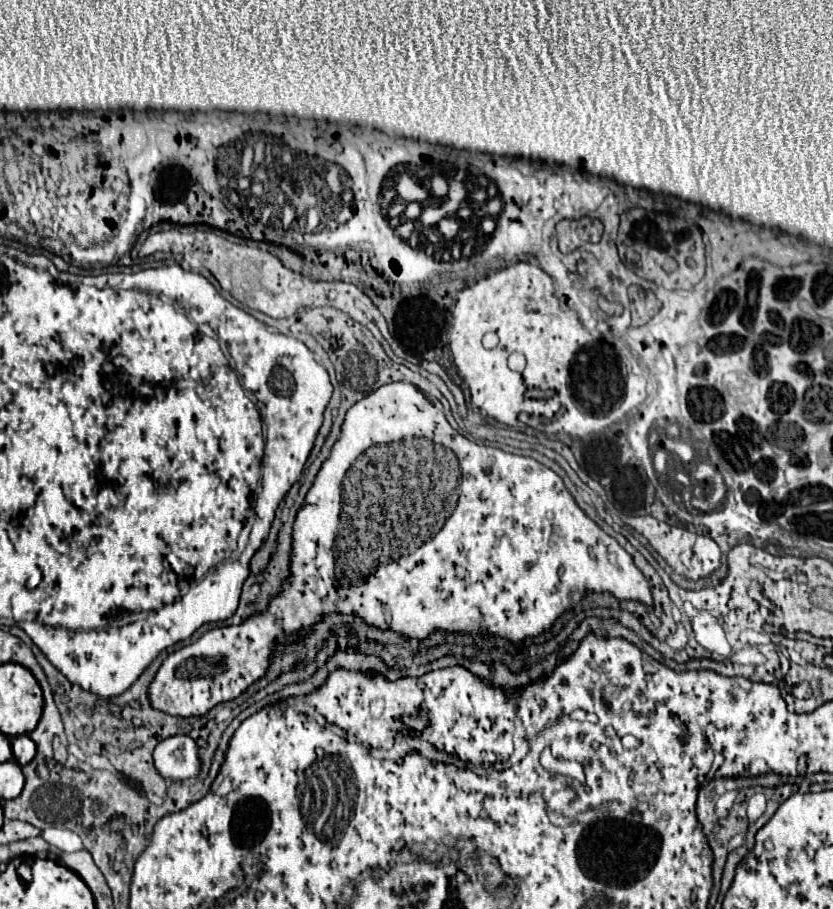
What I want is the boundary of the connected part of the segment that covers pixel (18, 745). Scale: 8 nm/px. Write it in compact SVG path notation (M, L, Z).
M23 734L23 736L15 736L13 740L11 740L11 744L13 744L13 754L15 754L15 760L21 764L21 766L25 766L27 762L31 762L33 760L33 756L35 756L35 742L27 736L27 734Z

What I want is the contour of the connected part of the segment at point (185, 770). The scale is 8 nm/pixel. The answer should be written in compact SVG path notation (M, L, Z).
M175 734L159 742L153 750L153 762L165 780L187 780L201 772L199 746L185 734Z

